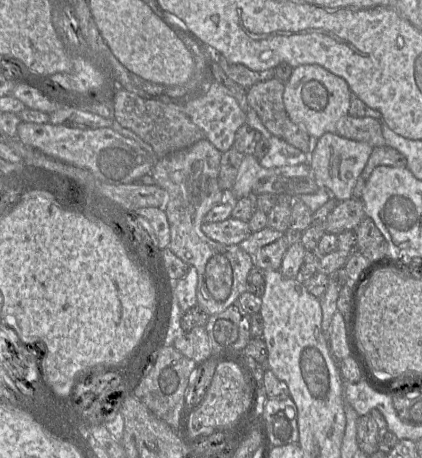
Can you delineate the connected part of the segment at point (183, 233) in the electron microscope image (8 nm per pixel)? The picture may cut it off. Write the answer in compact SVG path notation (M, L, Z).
M204 138L189 148L158 159L149 173L155 180L155 185L168 193L168 202L165 205L170 227L168 248L188 266L196 268L197 304L209 316L225 311L247 291L247 277L254 269L250 255L239 245L216 242L208 238L201 229L205 215L227 199L227 193L218 184L221 155L222 153Z

